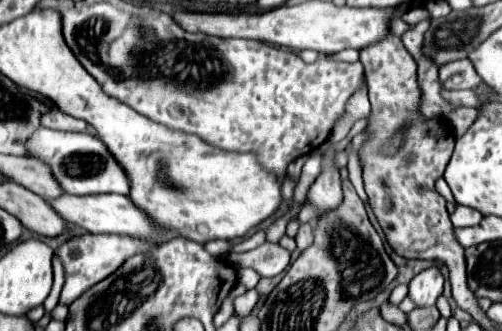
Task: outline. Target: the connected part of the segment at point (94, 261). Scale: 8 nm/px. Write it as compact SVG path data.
M83 233L69 237L59 249L59 257L65 265L65 285L59 297L61 305L71 305L83 291L91 289L95 283L103 281L107 275L119 269L131 255L139 255L143 251L151 251L155 243L143 243L143 239L127 239L127 235L93 235L93 233Z

